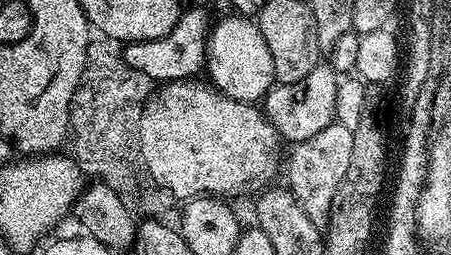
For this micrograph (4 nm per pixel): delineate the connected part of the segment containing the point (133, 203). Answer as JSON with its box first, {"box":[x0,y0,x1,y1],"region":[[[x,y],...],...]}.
{"box":[69,45,182,228],"region":[[[91,45],[86,71],[82,73],[74,99],[70,102],[69,137],[72,142],[74,138],[72,157],[82,167],[83,175],[107,182],[120,197],[126,199],[129,210],[154,218],[165,226],[178,228],[181,227],[182,216],[174,195],[158,186],[149,176],[143,177],[142,186],[138,186],[137,176],[126,170],[126,158],[133,154],[135,157],[139,149],[138,125],[146,101],[155,89],[153,80],[125,66],[112,47]]]}

